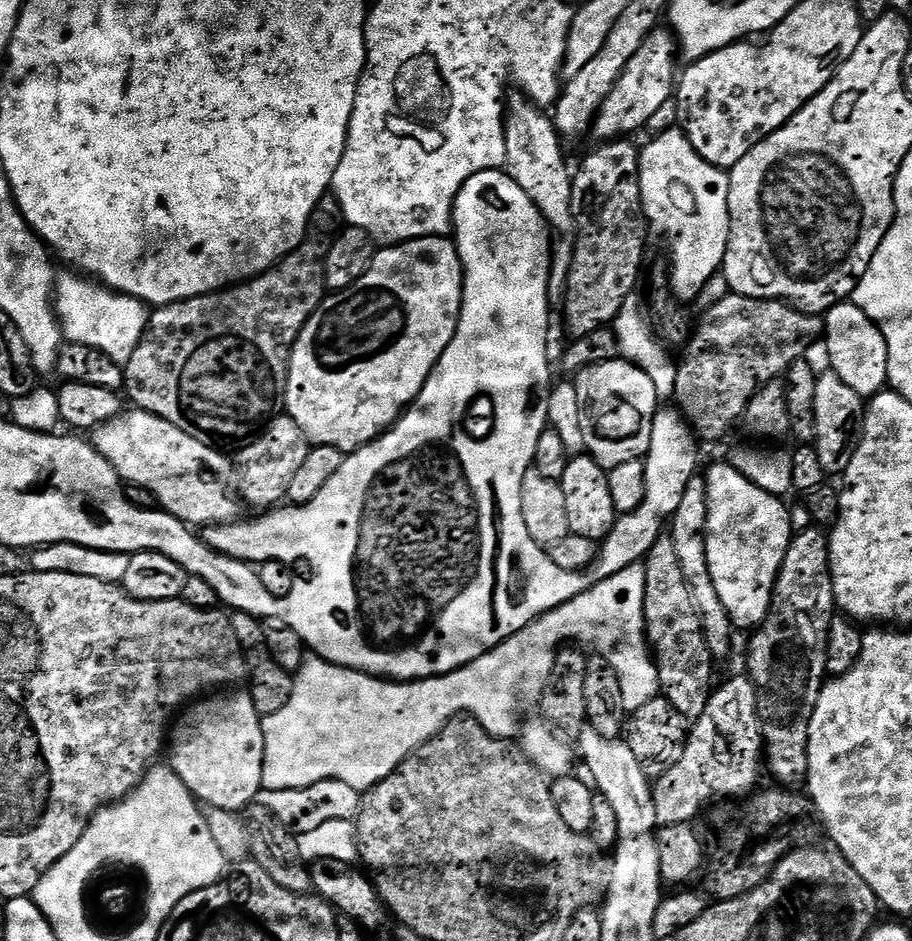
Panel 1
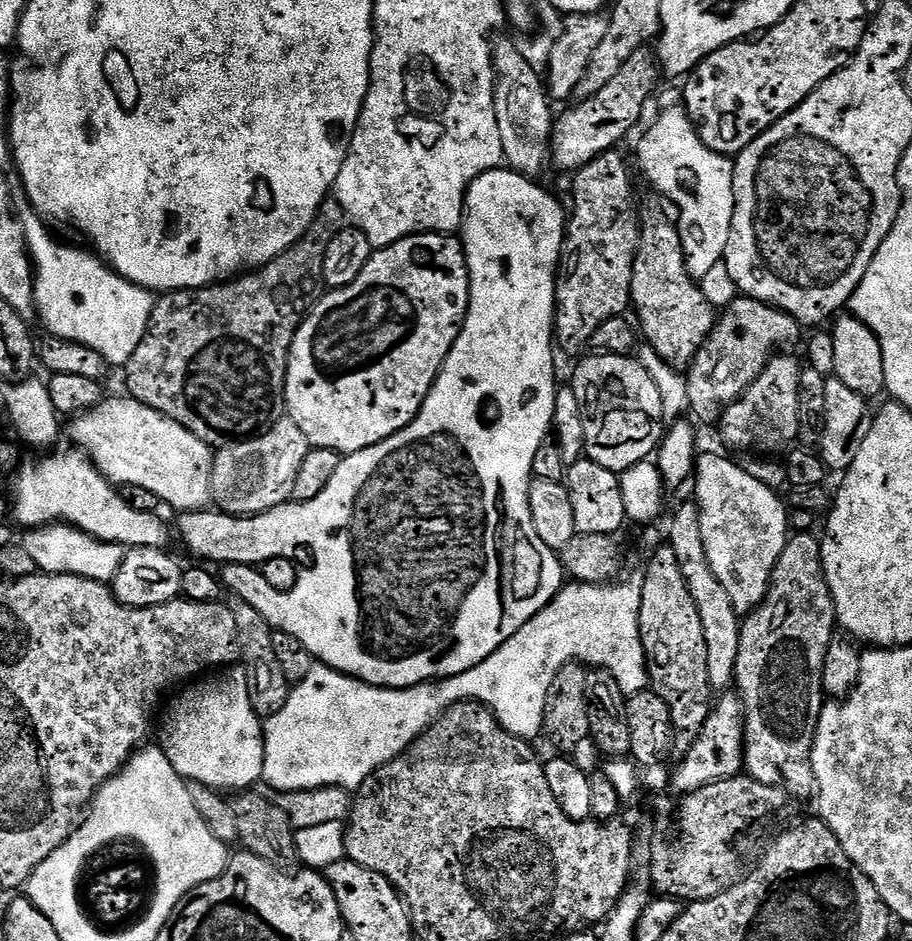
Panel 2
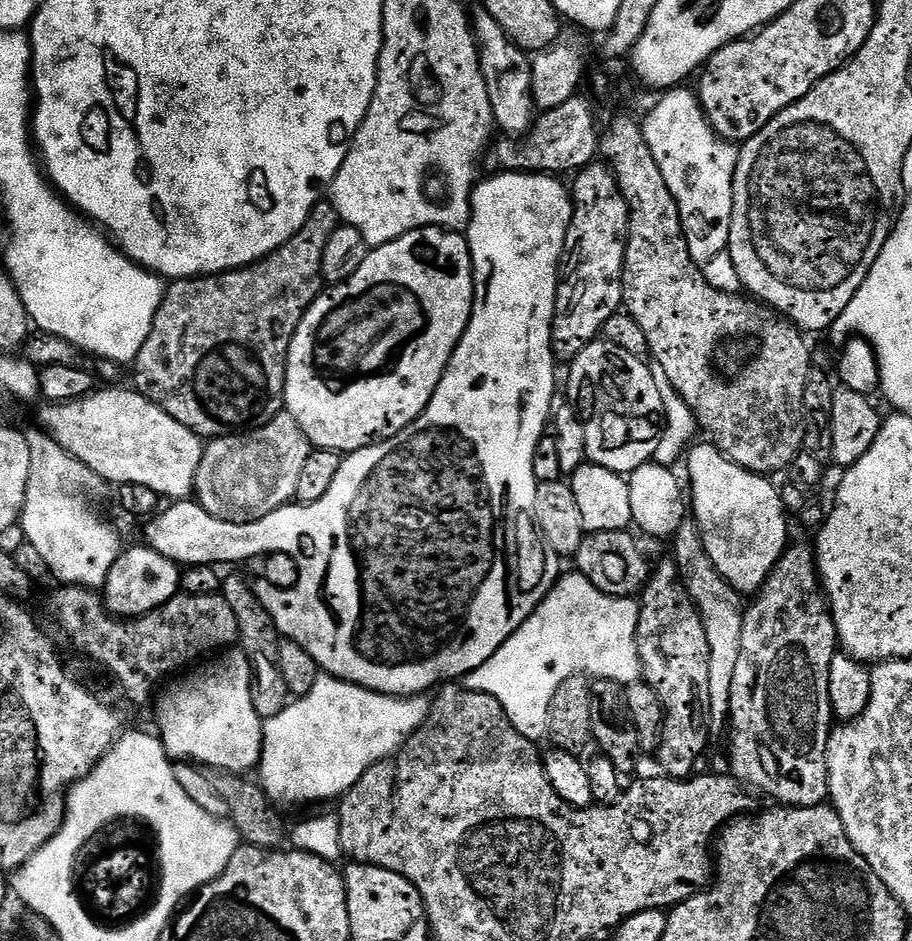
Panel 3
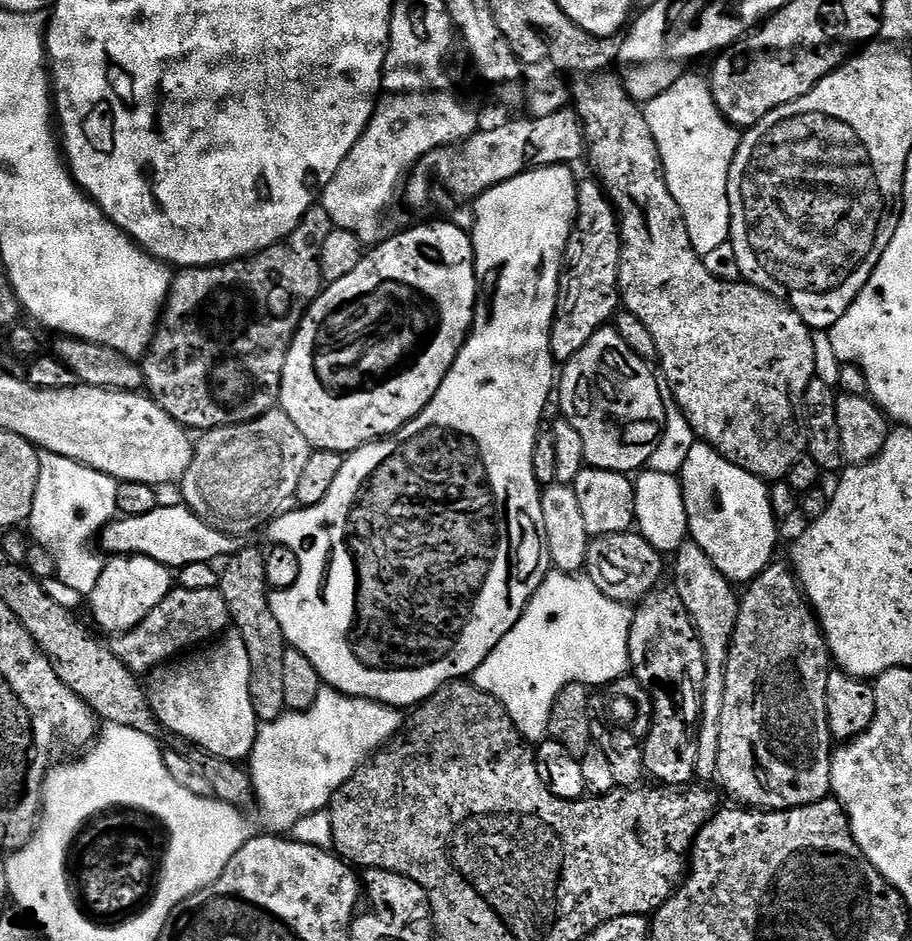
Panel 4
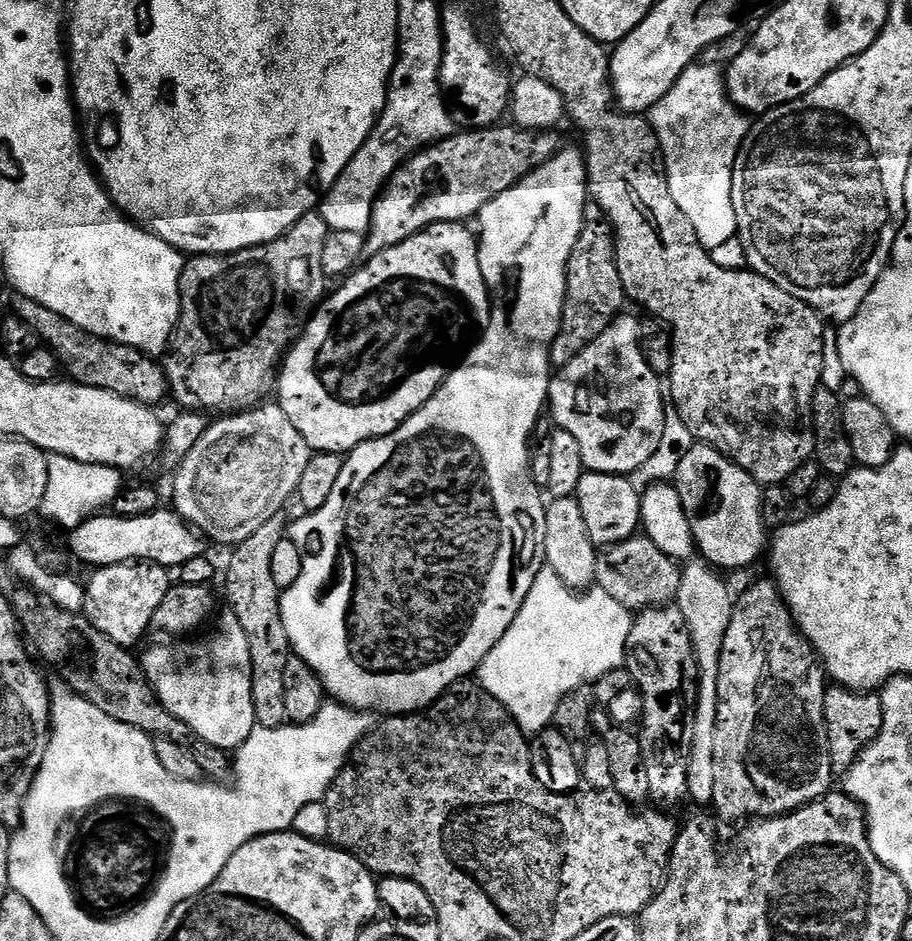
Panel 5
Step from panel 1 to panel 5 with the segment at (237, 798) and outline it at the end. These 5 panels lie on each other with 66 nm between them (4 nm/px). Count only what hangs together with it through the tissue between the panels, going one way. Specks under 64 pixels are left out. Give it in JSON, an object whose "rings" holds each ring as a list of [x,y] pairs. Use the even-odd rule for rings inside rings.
{"rings":[[[233,630],[228,637],[212,636],[205,644],[164,642],[142,656],[142,667],[164,709],[174,718],[186,722],[198,738],[225,750],[238,750],[258,727],[254,702],[251,701],[250,646],[244,632]]]}

